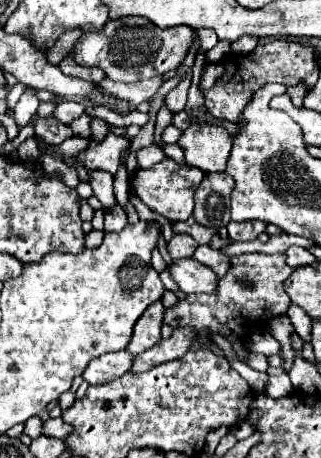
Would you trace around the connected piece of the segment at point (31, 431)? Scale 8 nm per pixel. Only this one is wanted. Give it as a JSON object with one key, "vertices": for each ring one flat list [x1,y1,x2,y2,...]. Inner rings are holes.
{"vertices":[[33,416,31,420,27,420,27,422,25,422,25,434,27,434,29,438,33,438,33,440,35,440,41,432,43,432,43,422,41,422,37,416]]}

